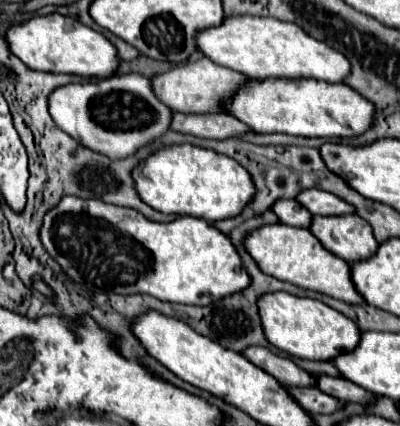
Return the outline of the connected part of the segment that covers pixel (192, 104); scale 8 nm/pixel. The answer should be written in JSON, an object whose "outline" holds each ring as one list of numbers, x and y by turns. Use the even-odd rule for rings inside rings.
{"outline":[[202,57,198,61,178,65,178,67,166,71,166,73,158,73,158,75,150,77,150,85,152,85,152,91,156,93,156,97,160,97,160,101,164,101,164,105,168,105,170,109,184,111,184,113,220,111,216,107,220,97,228,97,242,83,244,83,244,75,240,75,232,69,220,67,206,57]]}

